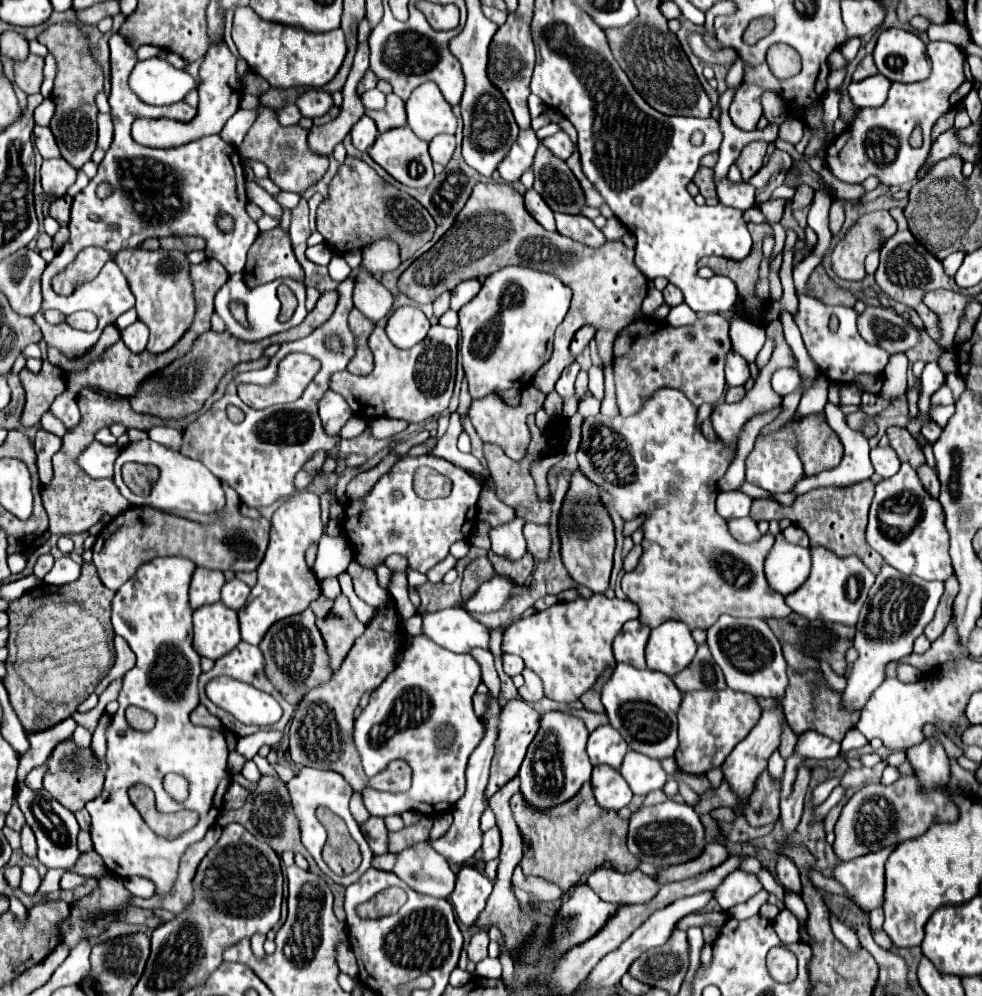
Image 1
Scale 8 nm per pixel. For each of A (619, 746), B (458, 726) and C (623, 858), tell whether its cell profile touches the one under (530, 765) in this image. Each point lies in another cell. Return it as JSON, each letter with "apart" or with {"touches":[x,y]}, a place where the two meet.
{"A":{"touches":[587,752]},"B":"apart","C":{"touches":[553,806]}}

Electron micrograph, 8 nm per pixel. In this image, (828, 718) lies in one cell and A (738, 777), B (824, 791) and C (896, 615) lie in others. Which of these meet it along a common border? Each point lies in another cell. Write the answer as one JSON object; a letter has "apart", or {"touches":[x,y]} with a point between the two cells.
{"A":{"touches":[783,712]},"B":"apart","C":{"touches":[845,706]}}

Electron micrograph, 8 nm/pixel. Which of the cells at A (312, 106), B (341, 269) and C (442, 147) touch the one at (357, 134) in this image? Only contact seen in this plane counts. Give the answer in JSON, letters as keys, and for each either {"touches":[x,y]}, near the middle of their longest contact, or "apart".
{"A":"apart","B":"apart","C":"apart"}

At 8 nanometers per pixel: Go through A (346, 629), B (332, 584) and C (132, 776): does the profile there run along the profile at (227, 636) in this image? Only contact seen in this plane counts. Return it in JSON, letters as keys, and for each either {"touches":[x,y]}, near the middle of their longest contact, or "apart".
{"A":"apart","B":"apart","C":{"touches":[193,635]}}

